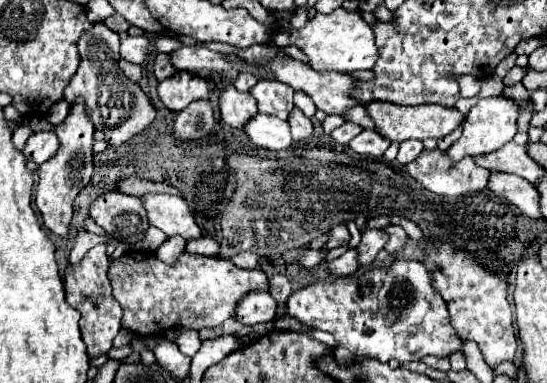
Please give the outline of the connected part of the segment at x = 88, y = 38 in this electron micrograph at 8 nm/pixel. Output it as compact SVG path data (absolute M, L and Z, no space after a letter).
M93 24L81 38L81 66L65 88L65 100L75 102L77 96L83 96L87 118L93 122L95 130L105 134L105 142L111 146L123 146L137 134L141 134L153 120L155 108L149 102L147 94L139 88L139 84L127 80L117 62L119 62L119 36L111 32L105 24Z

